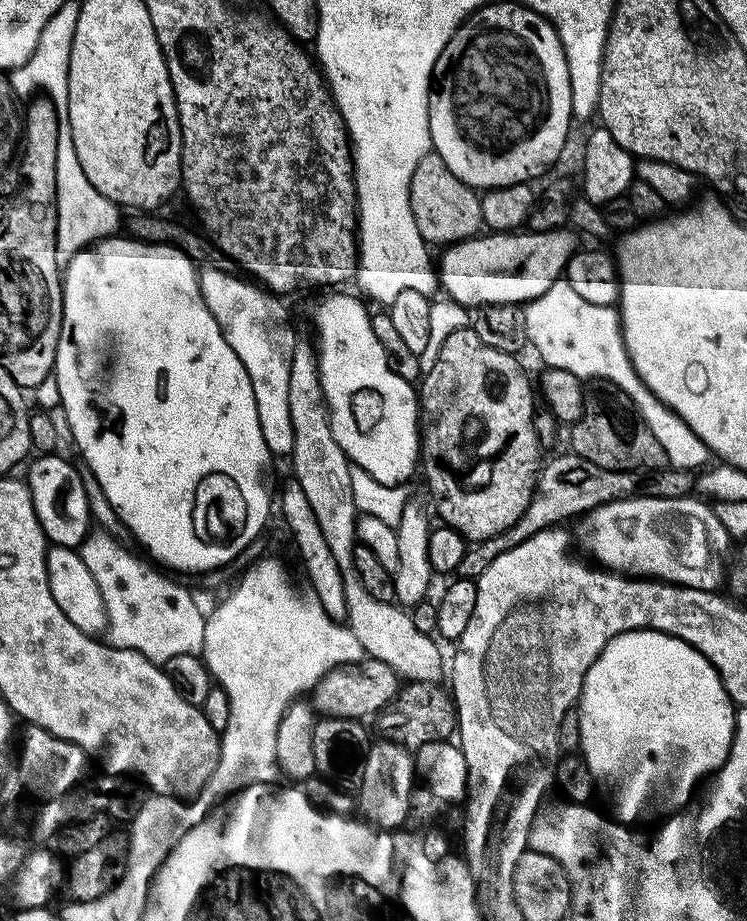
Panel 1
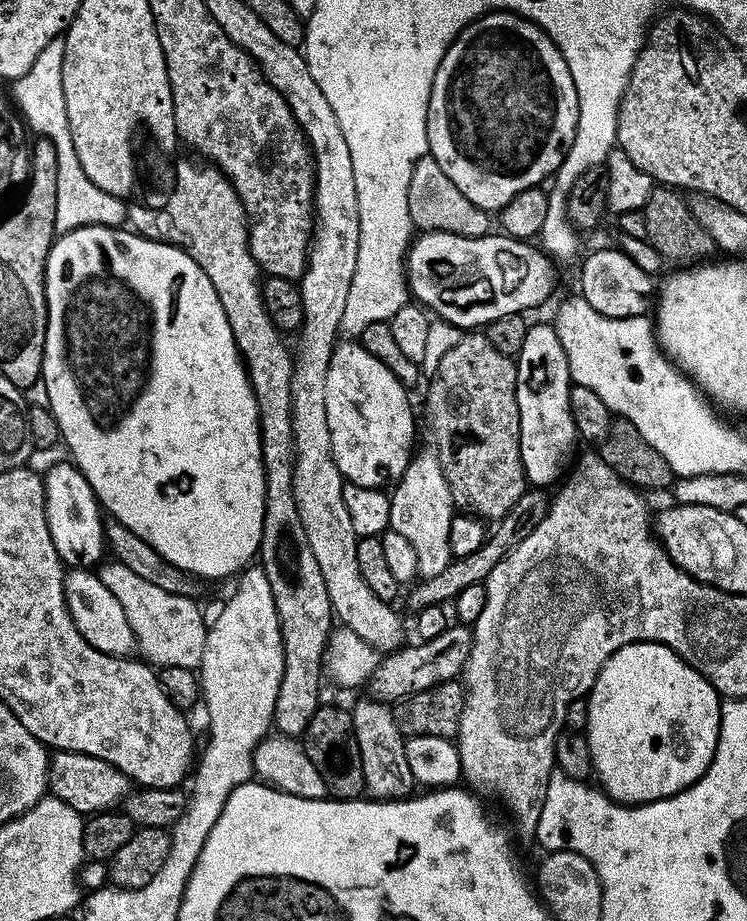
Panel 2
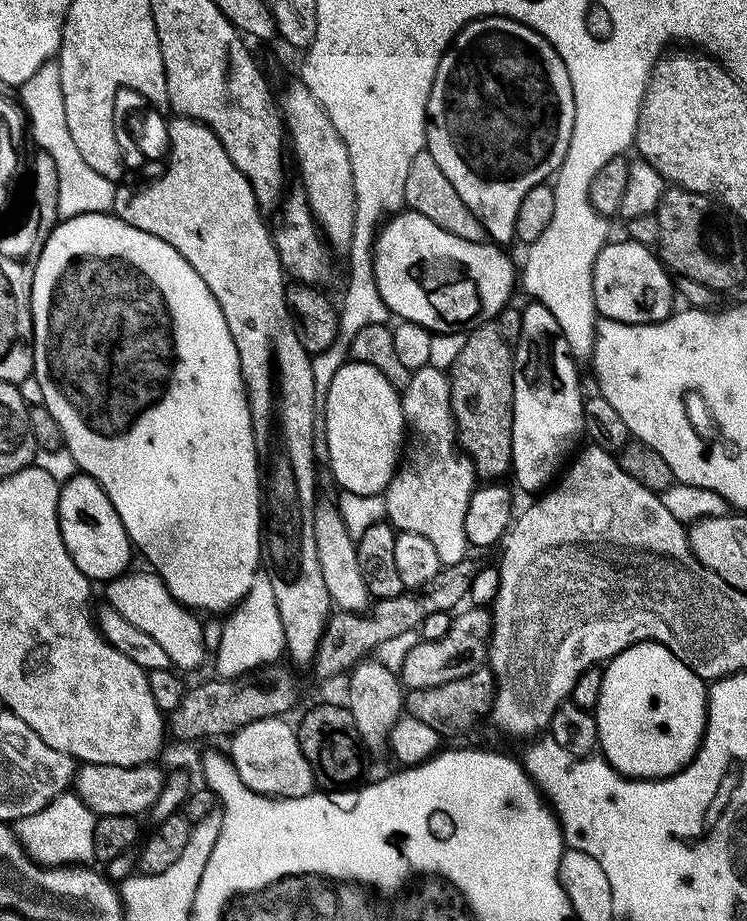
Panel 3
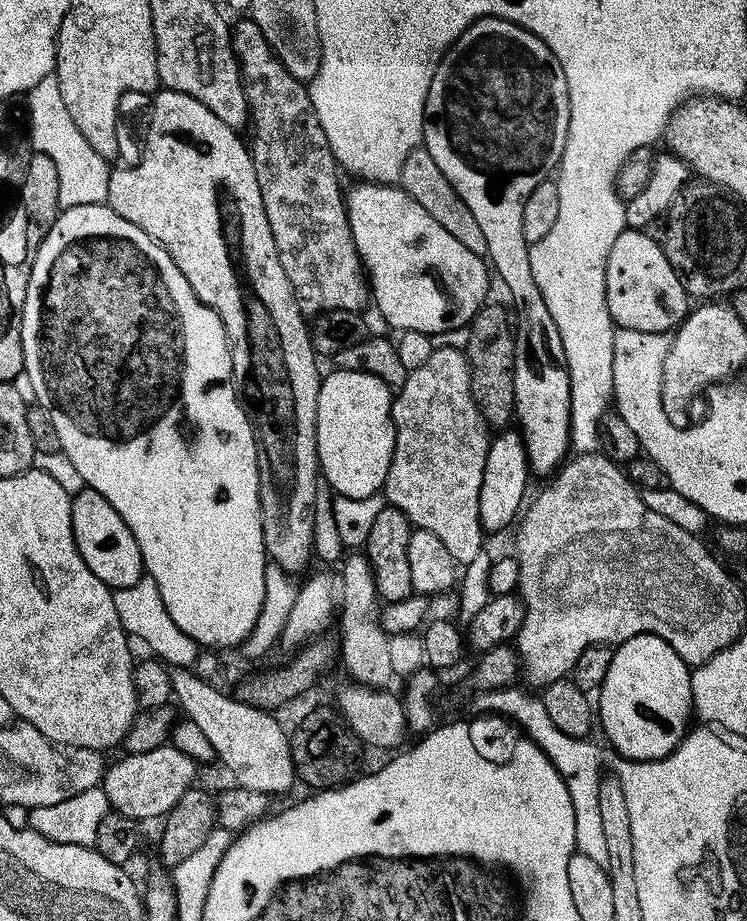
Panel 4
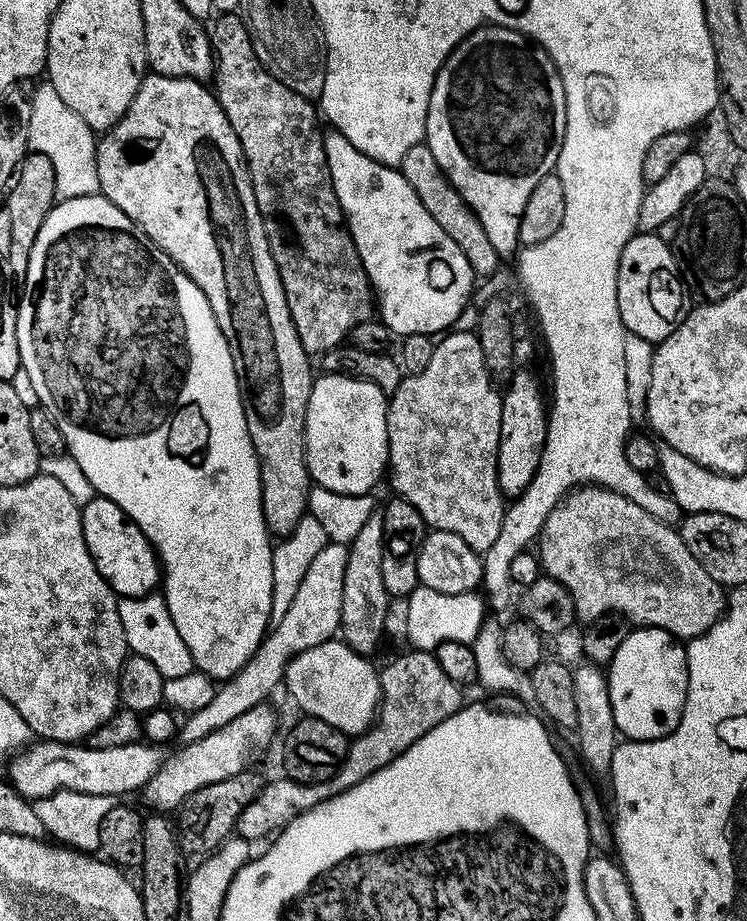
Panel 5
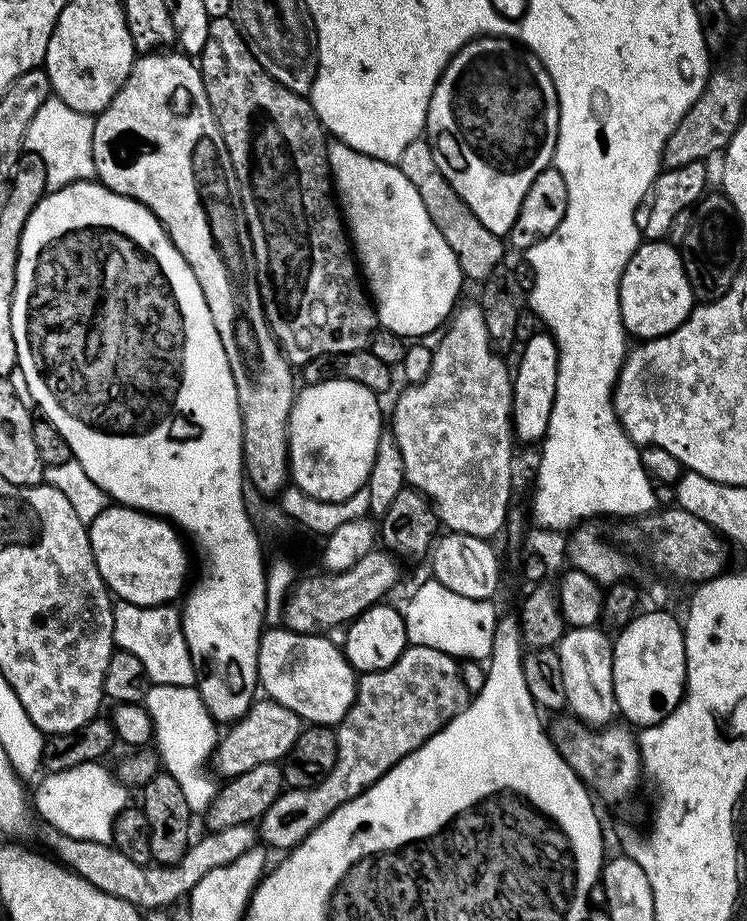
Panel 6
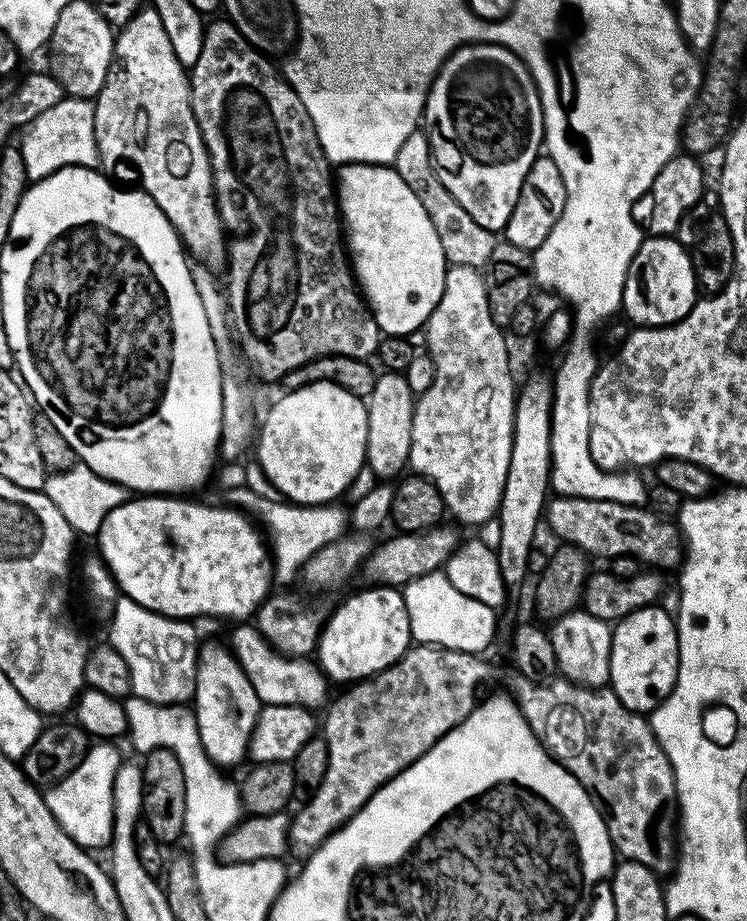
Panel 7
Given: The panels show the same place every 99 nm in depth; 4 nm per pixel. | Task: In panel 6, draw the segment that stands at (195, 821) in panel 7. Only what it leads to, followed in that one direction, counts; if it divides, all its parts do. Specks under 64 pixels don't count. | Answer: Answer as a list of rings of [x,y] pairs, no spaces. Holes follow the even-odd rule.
[[[152,684],[145,692],[142,703],[151,718],[154,746],[163,769],[178,782],[192,811],[205,811],[218,788],[215,782],[213,784],[204,776],[202,764],[207,760],[209,763],[219,743],[220,730],[217,730],[219,727],[209,714],[199,689],[195,685]]]

